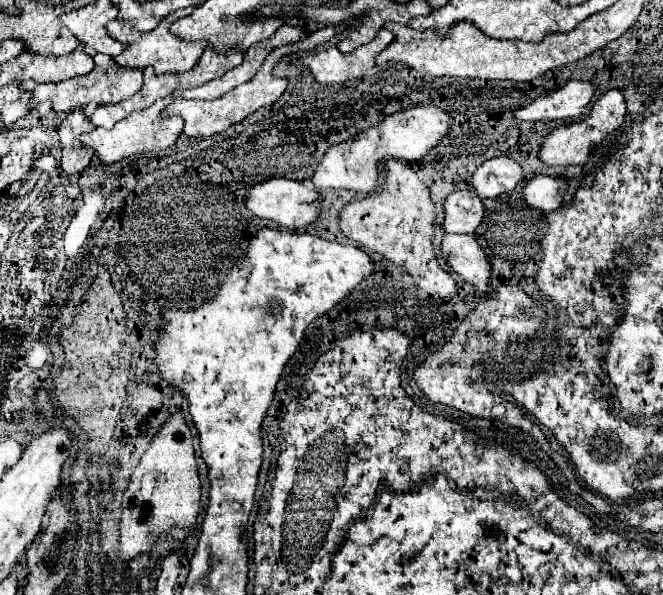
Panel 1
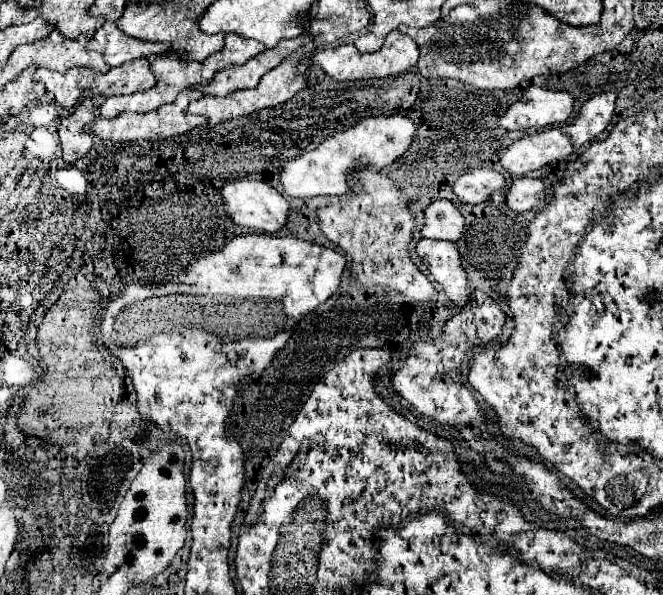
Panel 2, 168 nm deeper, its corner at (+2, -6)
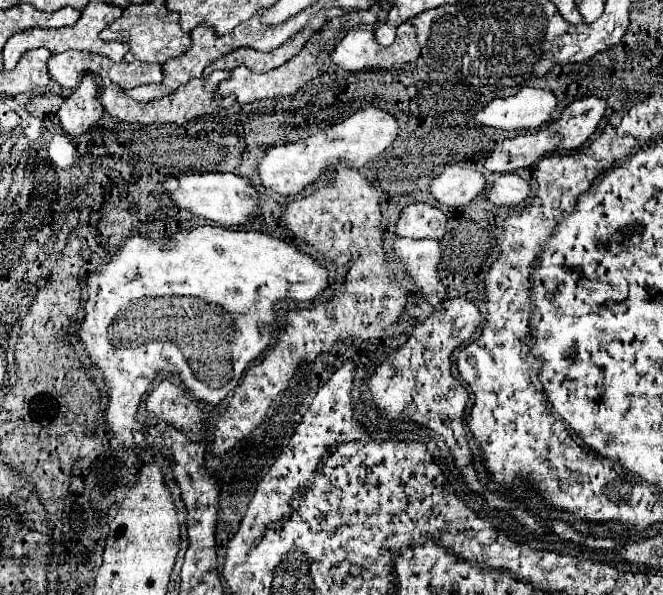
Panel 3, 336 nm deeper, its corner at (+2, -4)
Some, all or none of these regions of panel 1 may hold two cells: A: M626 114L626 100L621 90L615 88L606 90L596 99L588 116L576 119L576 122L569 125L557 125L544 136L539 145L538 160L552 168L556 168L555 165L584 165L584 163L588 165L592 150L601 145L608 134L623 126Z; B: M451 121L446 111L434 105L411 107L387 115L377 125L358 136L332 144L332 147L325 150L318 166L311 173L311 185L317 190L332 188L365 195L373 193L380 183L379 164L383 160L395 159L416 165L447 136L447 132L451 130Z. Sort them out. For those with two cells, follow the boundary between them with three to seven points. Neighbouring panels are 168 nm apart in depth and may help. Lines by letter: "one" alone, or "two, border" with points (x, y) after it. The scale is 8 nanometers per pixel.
A: one
B: one

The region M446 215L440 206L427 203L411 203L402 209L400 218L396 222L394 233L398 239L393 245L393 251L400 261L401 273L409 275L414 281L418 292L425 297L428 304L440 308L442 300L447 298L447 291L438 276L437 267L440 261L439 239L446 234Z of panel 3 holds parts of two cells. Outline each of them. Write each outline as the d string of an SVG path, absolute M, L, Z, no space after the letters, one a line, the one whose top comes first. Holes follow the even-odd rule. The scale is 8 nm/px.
M411 203L402 209L393 232L399 238L439 240L446 234L446 222L446 215L440 206Z
M400 238L393 245L393 251L400 261L401 273L409 275L418 292L428 304L440 308L447 291L438 276L440 261L439 240Z

